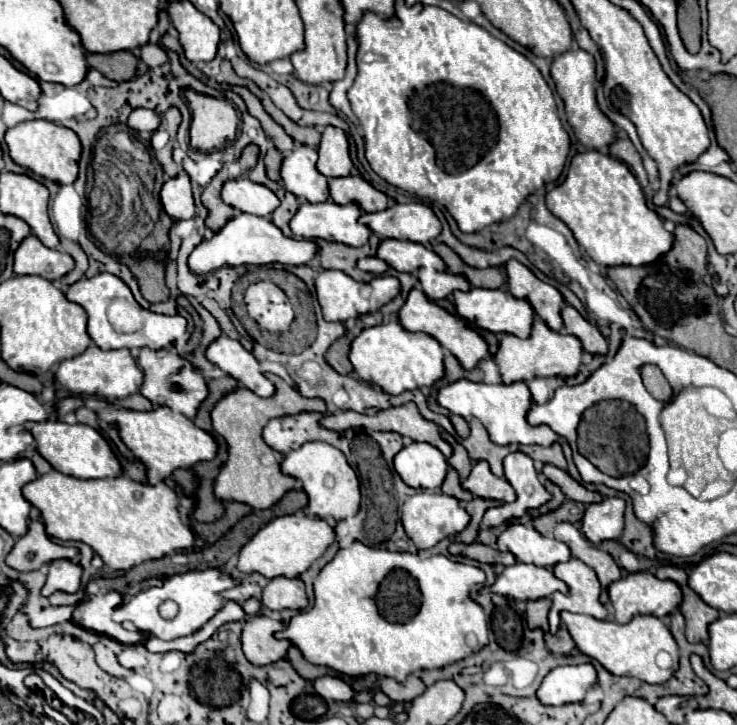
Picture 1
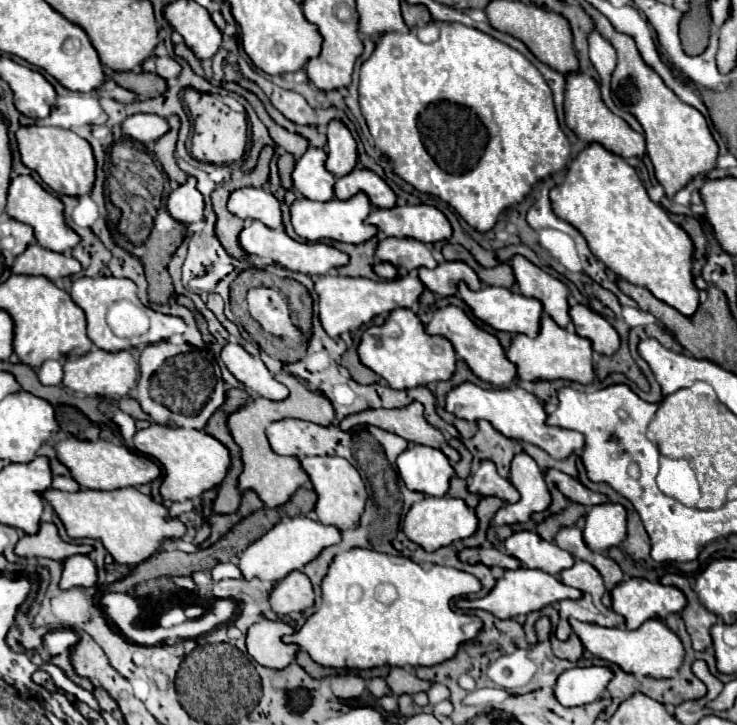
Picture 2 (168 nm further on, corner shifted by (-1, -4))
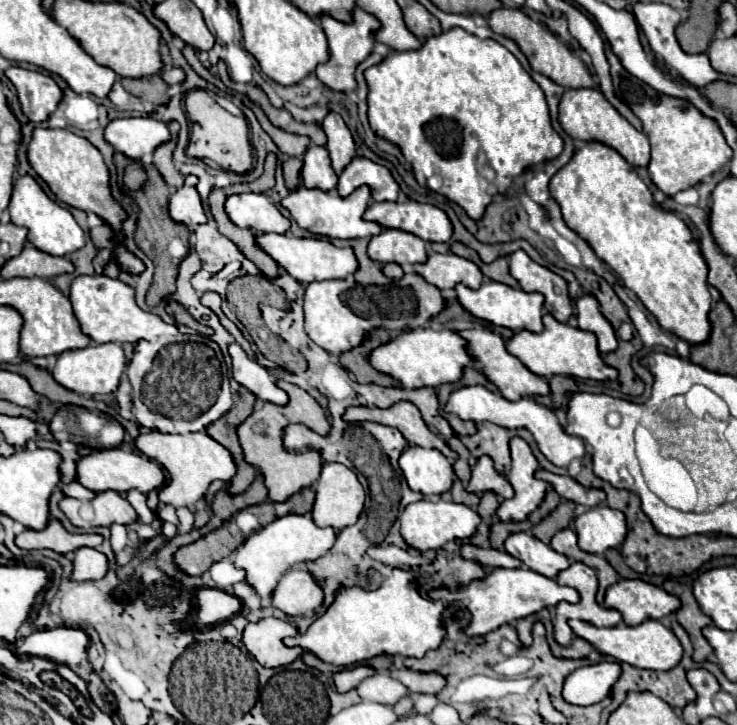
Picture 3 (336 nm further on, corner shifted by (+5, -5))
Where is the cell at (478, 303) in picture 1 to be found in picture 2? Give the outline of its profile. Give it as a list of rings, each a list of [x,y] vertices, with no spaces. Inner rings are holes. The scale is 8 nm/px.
[[[460,284],[458,292],[460,292],[460,298],[468,304],[474,318],[478,318],[480,322],[492,326],[494,330],[512,332],[512,334],[526,334],[530,338],[538,336],[542,304],[536,298],[526,298],[518,292],[512,292],[508,288],[498,288],[498,286],[484,286],[482,290],[472,292],[472,290],[466,288],[466,284]]]

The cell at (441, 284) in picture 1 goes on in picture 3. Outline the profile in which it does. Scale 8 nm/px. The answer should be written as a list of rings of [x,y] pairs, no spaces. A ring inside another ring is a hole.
[[[432,253],[426,263],[416,263],[414,271],[420,273],[428,283],[436,285],[438,289],[454,289],[454,285],[462,283],[470,289],[478,289],[484,275],[480,267],[464,257],[454,253]]]

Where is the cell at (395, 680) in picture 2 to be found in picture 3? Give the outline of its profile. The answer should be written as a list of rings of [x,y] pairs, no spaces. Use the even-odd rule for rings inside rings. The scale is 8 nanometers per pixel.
[[[390,669],[390,677],[406,685],[412,693],[440,693],[444,689],[446,679],[440,673],[420,673],[412,669]]]

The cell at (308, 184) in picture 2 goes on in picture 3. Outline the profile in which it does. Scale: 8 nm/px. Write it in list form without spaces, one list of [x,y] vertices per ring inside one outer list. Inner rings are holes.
[[[310,145],[308,153],[304,155],[304,167],[302,167],[302,181],[306,187],[316,187],[324,191],[334,191],[338,183],[338,175],[334,173],[330,165],[330,157],[326,147]]]

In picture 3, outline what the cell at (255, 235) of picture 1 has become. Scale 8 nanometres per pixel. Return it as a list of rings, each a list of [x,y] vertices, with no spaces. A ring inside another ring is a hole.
[[[268,233],[262,237],[256,237],[258,245],[280,265],[286,269],[288,275],[298,279],[300,283],[308,285],[312,281],[324,281],[324,279],[344,279],[352,275],[358,269],[358,259],[350,247],[336,247],[328,239],[316,239],[316,237],[290,237],[290,235],[278,235]]]

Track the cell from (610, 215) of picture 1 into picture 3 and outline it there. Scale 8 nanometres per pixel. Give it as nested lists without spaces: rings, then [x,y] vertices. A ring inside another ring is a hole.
[[[586,143],[578,149],[568,165],[564,165],[550,181],[552,197],[562,205],[564,221],[574,229],[582,239],[590,243],[596,255],[622,277],[624,285],[632,289],[644,307],[654,315],[658,325],[672,335],[684,339],[690,345],[706,343],[710,337],[710,319],[712,295],[708,285],[708,265],[700,251],[700,245],[694,241],[690,227],[676,217],[672,211],[656,205],[650,189],[638,177],[636,169],[612,147],[604,143]]]

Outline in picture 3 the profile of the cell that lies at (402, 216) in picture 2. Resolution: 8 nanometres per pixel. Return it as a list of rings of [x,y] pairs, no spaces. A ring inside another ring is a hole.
[[[380,201],[366,209],[364,219],[376,221],[386,229],[408,231],[424,241],[450,241],[452,237],[448,215],[430,203]]]

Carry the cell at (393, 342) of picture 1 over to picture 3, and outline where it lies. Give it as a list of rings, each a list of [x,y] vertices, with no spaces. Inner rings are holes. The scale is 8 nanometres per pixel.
[[[414,329],[402,333],[400,337],[392,339],[386,345],[380,345],[372,351],[370,363],[374,369],[398,379],[406,389],[420,389],[420,387],[438,387],[442,383],[454,383],[462,377],[464,367],[472,361],[466,339],[452,329]]]

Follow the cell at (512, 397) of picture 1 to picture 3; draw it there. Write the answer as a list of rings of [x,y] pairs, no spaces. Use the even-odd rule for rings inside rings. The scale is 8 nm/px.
[[[476,385],[476,387],[462,387],[462,389],[458,389],[458,391],[454,391],[450,395],[446,411],[458,415],[464,421],[476,421],[476,423],[492,421],[492,423],[496,423],[500,427],[506,427],[506,429],[526,427],[534,435],[540,451],[556,467],[568,467],[572,459],[580,459],[586,453],[584,441],[580,437],[564,433],[564,429],[562,429],[562,425],[560,425],[560,421],[558,421],[558,417],[556,417],[556,413],[552,409],[548,409],[548,407],[544,407],[544,405],[540,405],[534,399],[528,399],[528,397],[524,397],[520,401],[508,401],[502,395],[492,393],[492,391],[488,391],[486,387],[480,387],[480,385]]]

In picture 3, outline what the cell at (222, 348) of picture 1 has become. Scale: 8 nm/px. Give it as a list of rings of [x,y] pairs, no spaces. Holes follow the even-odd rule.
[[[232,343],[228,347],[228,351],[230,351],[230,357],[232,357],[234,379],[240,385],[244,385],[248,391],[252,391],[262,401],[270,401],[270,403],[276,403],[276,405],[288,403],[286,391],[282,391],[276,385],[274,377],[262,365],[258,365],[254,359],[250,359],[238,343]]]

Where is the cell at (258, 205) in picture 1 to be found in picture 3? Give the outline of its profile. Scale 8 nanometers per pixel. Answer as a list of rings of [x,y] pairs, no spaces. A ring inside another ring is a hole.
[[[264,193],[228,197],[226,213],[234,225],[252,229],[254,233],[286,233],[290,229],[290,219],[286,219]]]

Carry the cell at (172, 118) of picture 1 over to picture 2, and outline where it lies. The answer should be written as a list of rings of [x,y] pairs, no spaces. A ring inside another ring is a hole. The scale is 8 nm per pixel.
[[[170,116],[168,124],[170,124],[170,130],[162,138],[156,140],[154,152],[156,152],[164,172],[168,174],[168,178],[176,180],[178,184],[182,184],[188,176],[178,168],[176,158],[174,158],[174,146],[176,146],[176,138],[178,138],[178,130],[180,130],[180,118],[178,116]]]

